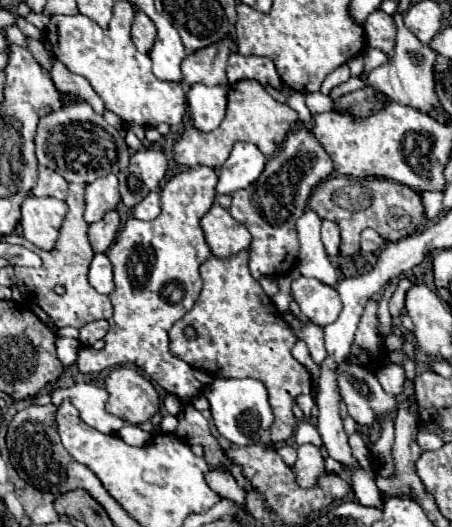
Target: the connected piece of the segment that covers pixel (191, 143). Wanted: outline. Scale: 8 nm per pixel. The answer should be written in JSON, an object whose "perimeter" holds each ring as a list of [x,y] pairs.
{"perimeter":[[[244,79],[230,87],[228,91],[228,111],[224,121],[218,129],[204,133],[196,127],[188,127],[180,139],[174,143],[174,159],[180,165],[206,165],[212,169],[220,169],[222,163],[228,159],[234,143],[248,141],[260,147],[260,151],[270,157],[278,145],[284,141],[288,131],[296,125],[298,113],[290,109],[286,103],[278,103],[256,79]]]}

